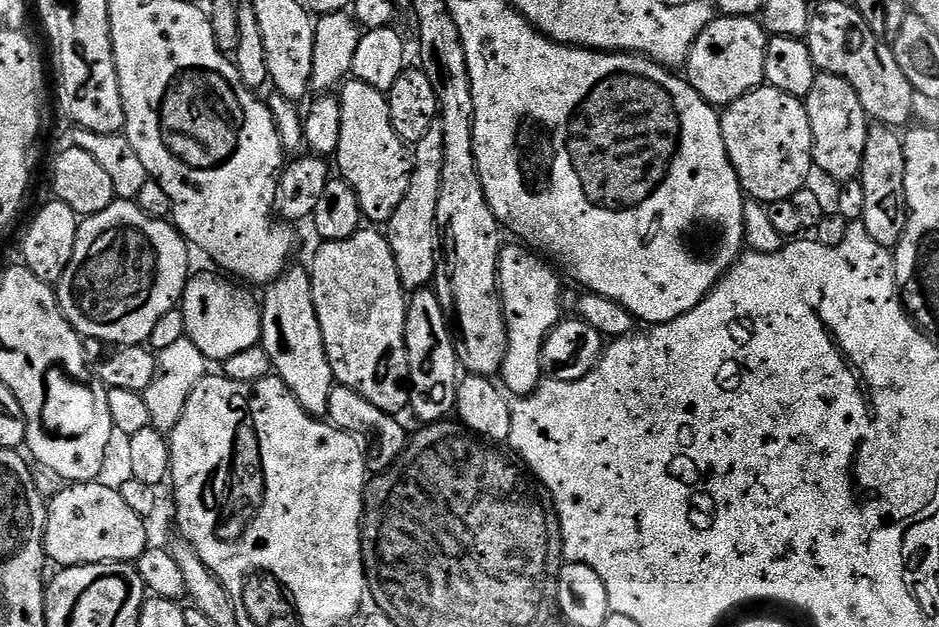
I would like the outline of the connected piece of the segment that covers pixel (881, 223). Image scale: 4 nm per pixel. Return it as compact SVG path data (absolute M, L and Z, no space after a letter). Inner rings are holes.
M873 123L866 134L866 150L862 150L862 166L858 177L862 186L862 194L866 194L866 206L864 207L864 228L878 242L878 246L892 250L900 243L904 231L908 225L908 207L904 201L904 187L906 186L906 157L902 154L904 145L901 133L887 124Z

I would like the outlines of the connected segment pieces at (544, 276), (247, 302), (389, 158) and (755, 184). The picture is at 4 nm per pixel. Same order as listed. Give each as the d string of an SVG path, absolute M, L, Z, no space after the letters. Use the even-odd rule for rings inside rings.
M505 243L501 247L496 271L496 283L500 285L500 301L504 307L504 321L508 331L508 349L498 376L499 379L504 379L503 387L513 397L518 397L530 395L537 384L541 383L542 346L550 330L560 323L562 313L560 313L560 280L556 277L557 269L547 259L541 258L535 251L525 247L523 243L512 243L516 244Z
M195 271L189 277L187 286L181 296L180 309L183 314L185 335L198 346L198 350L210 362L216 362L216 360L217 362L223 362L229 360L230 357L234 357L235 354L240 354L244 350L255 347L261 341L261 314L263 309L259 299L256 300L250 292L251 289L240 284L232 286L224 280L226 278L223 275L220 275L217 271L211 271L198 273Z
M352 78L339 89L338 99L342 110L342 138L338 138L335 167L338 172L340 167L339 175L352 187L354 194L358 194L363 219L376 226L387 225L410 186L414 160L408 157L409 145L394 130L385 93Z
M771 86L753 88L752 91L747 92L742 98L738 98L733 104L729 104L723 109L720 117L720 125L722 126L722 138L726 142L726 154L730 158L734 170L738 174L741 188L744 189L745 193L747 193L751 199L758 200L765 206L778 202L779 200L791 200L795 192L802 190L809 183L808 175L814 172L814 165L812 162L812 131L810 130L808 106L801 97L791 96Z

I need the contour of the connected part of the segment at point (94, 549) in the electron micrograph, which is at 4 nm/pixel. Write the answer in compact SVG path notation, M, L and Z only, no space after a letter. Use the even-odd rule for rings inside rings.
M105 482L90 484L69 483L53 500L47 501L48 521L44 531L44 554L60 568L73 568L79 564L115 564L117 562L135 562L150 547L145 517L134 514L122 494Z

